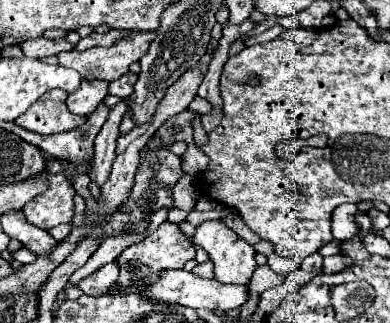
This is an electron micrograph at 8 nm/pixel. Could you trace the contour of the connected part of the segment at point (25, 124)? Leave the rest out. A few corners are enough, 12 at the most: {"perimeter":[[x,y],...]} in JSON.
{"perimeter":[[65,90],[43,94],[17,126],[37,134],[79,128],[87,116],[69,112]]}

